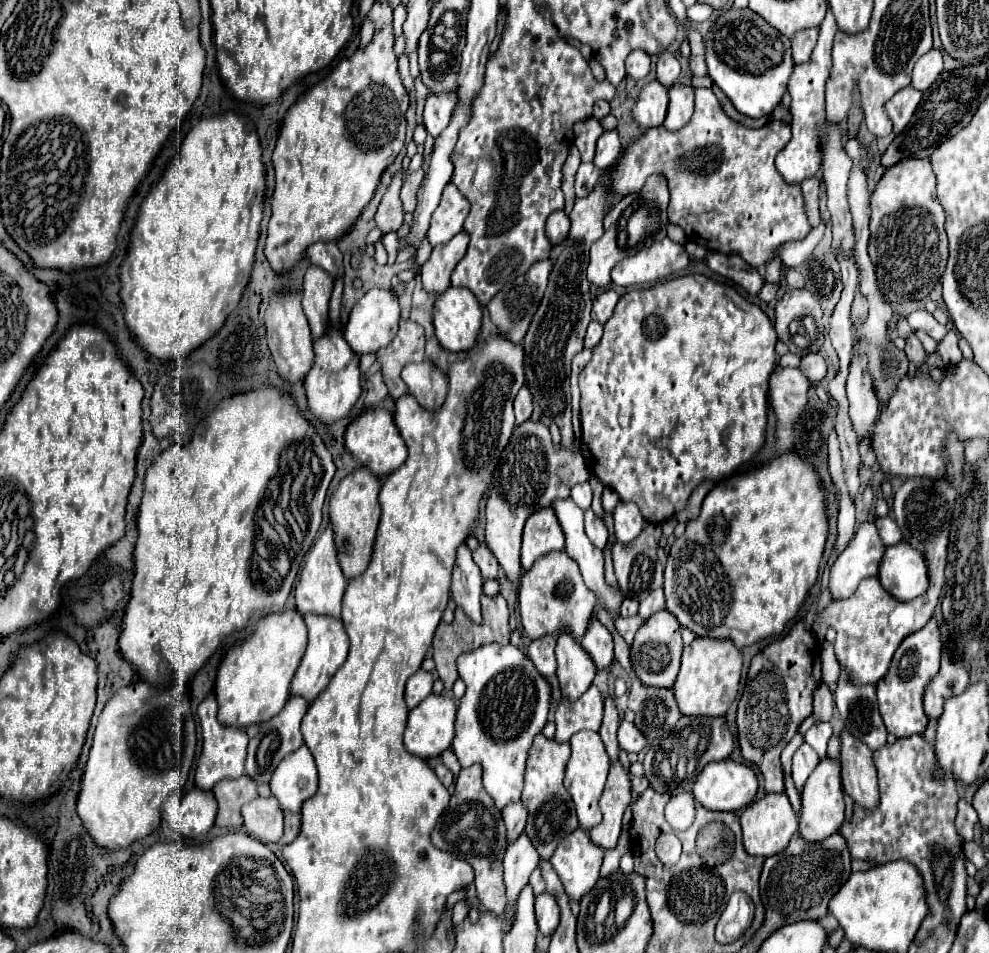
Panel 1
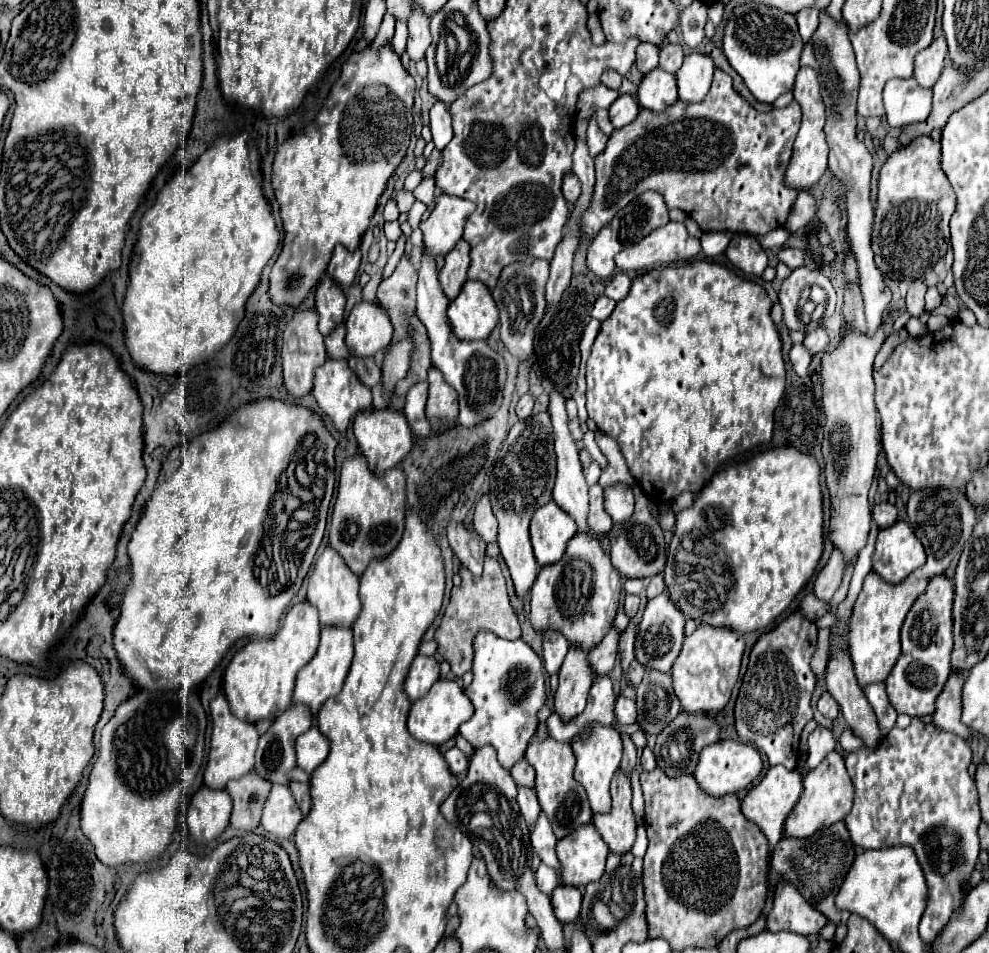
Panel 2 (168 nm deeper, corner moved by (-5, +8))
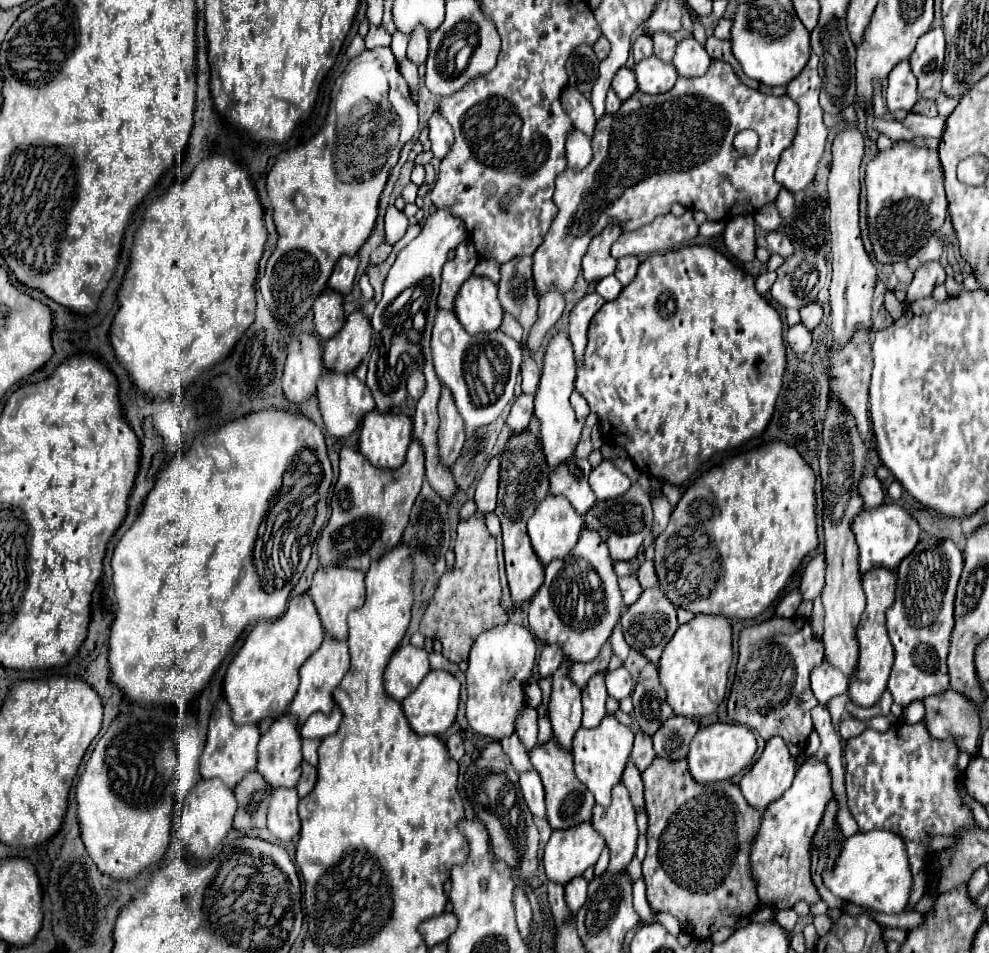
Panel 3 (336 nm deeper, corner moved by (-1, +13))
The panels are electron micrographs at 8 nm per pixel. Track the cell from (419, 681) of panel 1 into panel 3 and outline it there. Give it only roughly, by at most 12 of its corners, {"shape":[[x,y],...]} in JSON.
{"shape":[[411,644],[391,656],[385,692],[401,702],[429,672],[427,650]]}

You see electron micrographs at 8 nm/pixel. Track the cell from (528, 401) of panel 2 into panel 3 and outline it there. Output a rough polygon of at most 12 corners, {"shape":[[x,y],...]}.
{"shape":[[533,396],[515,400],[505,424],[511,434],[529,426]]}

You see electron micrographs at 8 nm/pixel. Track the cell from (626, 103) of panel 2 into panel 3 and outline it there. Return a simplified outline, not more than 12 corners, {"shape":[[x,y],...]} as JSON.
{"shape":[[619,68],[611,88],[621,100],[635,90],[635,72]]}

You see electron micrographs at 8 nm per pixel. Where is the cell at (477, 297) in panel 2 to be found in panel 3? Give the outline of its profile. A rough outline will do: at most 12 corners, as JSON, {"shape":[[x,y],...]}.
{"shape":[[471,276],[455,298],[469,334],[503,322],[497,284]]}

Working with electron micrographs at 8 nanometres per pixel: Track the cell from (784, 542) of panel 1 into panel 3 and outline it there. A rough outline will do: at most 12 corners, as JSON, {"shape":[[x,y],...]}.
{"shape":[[769,442],[655,540],[665,596],[751,620],[817,546],[815,474]]}

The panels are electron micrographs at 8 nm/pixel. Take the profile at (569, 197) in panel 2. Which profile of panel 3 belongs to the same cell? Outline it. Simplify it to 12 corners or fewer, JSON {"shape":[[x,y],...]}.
{"shape":[[571,128],[567,166],[585,168],[593,158],[591,138]]}

